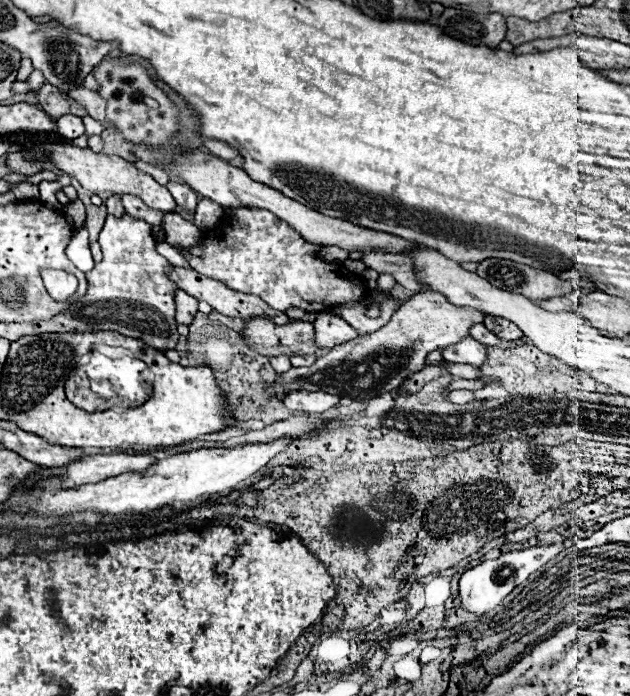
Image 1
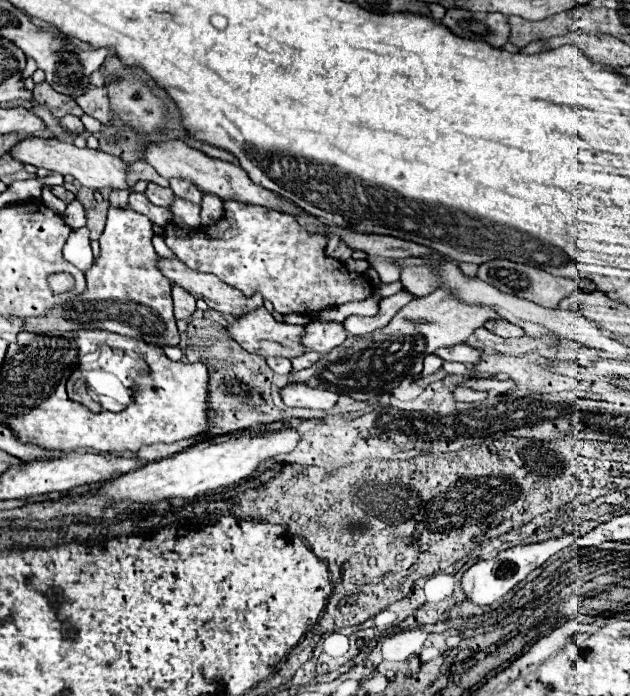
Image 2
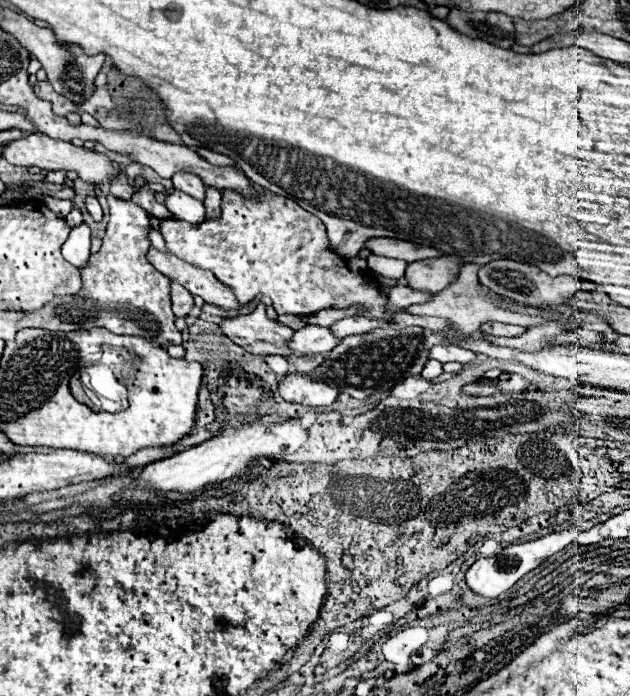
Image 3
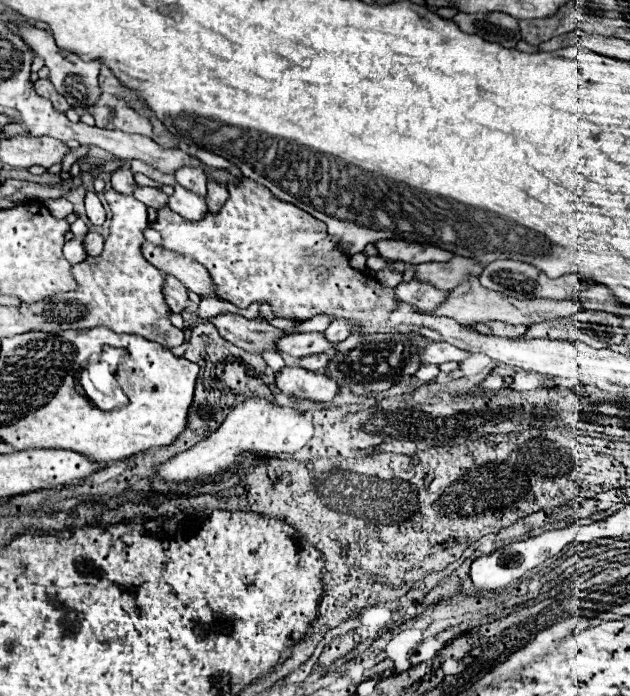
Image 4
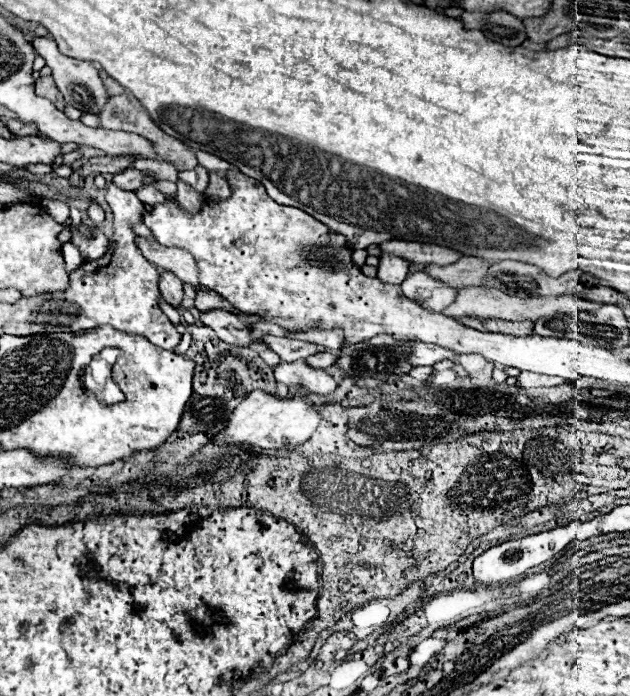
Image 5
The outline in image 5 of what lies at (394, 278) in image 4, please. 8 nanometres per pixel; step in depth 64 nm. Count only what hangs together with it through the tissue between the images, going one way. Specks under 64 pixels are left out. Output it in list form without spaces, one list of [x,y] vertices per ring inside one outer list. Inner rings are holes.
[[[382,254],[380,256],[380,266],[378,266],[378,278],[386,284],[402,284],[402,280],[408,274],[408,262],[398,258],[398,256],[390,256],[390,254]]]

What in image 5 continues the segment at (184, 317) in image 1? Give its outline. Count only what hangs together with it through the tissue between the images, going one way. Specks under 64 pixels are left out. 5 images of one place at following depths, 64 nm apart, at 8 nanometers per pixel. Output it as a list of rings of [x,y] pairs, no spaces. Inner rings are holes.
[[[164,272],[160,274],[160,292],[162,298],[170,304],[170,306],[180,306],[182,298],[184,298],[184,290],[182,290],[182,282],[172,274],[172,272]]]

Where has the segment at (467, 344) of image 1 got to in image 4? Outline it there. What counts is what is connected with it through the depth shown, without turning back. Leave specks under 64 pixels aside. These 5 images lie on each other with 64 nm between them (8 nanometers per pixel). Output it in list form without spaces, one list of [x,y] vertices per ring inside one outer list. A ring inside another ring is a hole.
[[[432,342],[428,344],[422,352],[420,358],[424,364],[442,364],[442,362],[462,362],[470,354],[462,352],[460,348],[454,348],[452,344],[442,344],[442,342]]]

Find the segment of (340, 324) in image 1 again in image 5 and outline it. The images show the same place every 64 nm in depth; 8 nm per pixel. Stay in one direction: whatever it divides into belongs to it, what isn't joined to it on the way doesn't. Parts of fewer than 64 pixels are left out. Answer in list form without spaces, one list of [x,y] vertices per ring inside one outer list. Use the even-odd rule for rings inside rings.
[[[264,336],[264,342],[270,350],[274,350],[284,362],[296,362],[304,360],[306,356],[312,356],[314,352],[324,352],[322,346],[304,342],[304,340],[292,340],[292,338],[276,338],[276,336]]]

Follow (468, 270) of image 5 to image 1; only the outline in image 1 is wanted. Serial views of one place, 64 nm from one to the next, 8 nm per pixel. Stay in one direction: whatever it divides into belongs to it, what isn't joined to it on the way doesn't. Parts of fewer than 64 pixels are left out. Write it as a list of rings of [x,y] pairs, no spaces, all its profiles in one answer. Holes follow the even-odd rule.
[[[366,252],[362,254],[362,262],[376,270],[378,274],[390,274],[396,278],[398,284],[402,284],[404,288],[408,290],[414,290],[414,292],[424,292],[424,284],[418,282],[414,278],[414,272],[412,272],[412,260],[406,258],[404,254],[384,254],[384,252]]]

